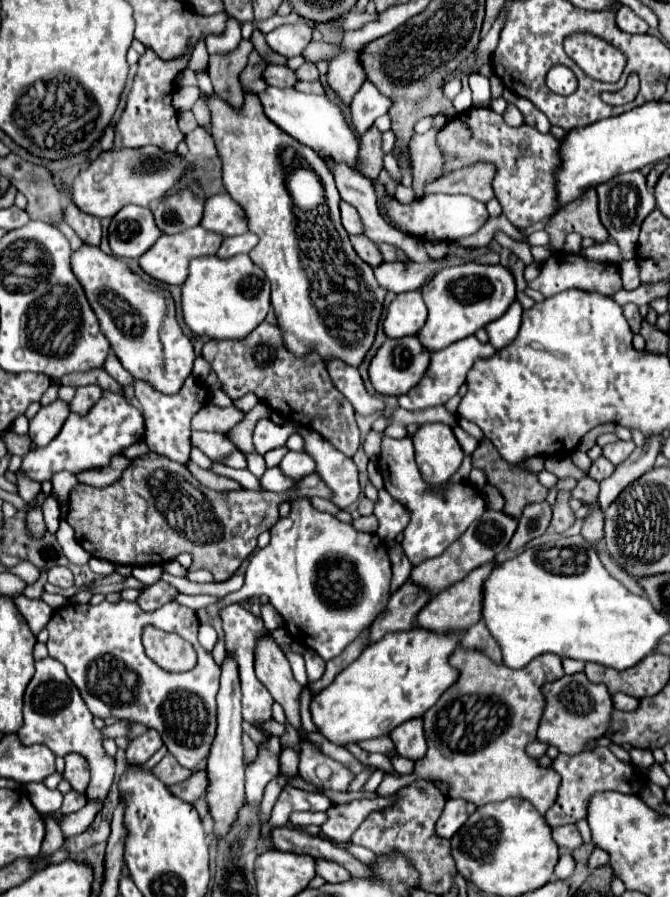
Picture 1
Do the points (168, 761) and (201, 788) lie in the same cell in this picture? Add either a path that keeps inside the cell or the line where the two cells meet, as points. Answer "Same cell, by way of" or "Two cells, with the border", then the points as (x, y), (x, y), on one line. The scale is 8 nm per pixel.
Two cells, with the border (168, 787), (184, 782), (193, 773)

